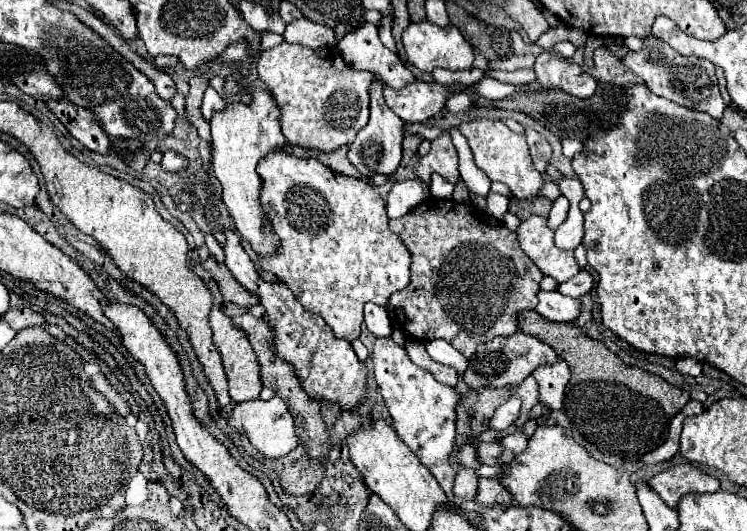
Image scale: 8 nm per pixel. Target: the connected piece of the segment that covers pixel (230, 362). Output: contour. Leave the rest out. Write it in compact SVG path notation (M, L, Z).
M212 307L212 311L210 311L210 329L214 333L214 345L222 357L224 373L228 379L228 393L230 393L232 401L240 403L240 401L256 399L262 391L262 381L258 379L258 361L254 359L254 349L250 347L246 335L242 335L242 331L238 331L238 327L234 327L232 319L226 317L220 311L220 307Z

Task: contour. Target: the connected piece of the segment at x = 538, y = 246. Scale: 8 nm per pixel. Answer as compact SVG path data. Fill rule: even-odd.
M530 217L522 221L518 233L518 243L522 251L532 259L532 263L556 281L566 281L578 273L572 251L562 251L554 245L554 233L546 227L544 217Z

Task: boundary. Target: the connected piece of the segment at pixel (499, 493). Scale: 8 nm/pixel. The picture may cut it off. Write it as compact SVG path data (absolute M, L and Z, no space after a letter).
M496 477L478 479L478 493L476 493L474 501L480 505L486 505L486 507L496 507L496 505L510 507L512 505L510 493L502 485L498 485Z

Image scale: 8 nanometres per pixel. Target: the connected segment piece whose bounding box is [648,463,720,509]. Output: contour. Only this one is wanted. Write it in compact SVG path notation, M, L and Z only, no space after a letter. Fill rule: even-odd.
M690 463L670 467L654 475L648 485L658 493L658 497L672 509L678 507L684 495L702 495L702 493L716 493L720 489L720 481L708 473L702 473Z

